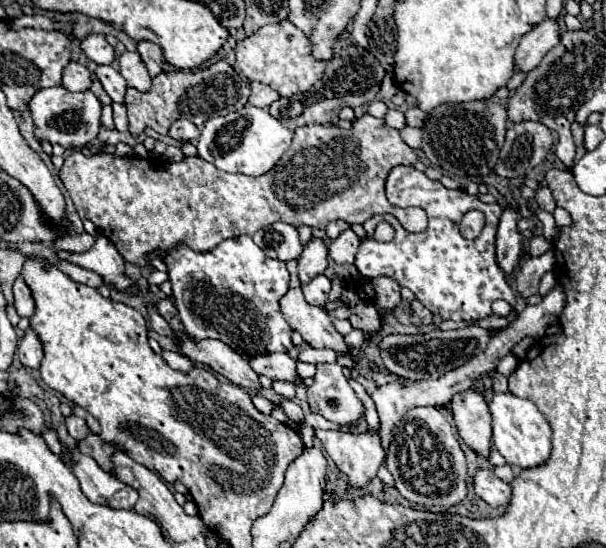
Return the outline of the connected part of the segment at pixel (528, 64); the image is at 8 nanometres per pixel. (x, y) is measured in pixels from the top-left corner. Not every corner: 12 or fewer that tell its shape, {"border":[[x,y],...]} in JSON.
{"border":[[548,18],[524,34],[514,52],[516,72],[534,70],[558,44]]}

